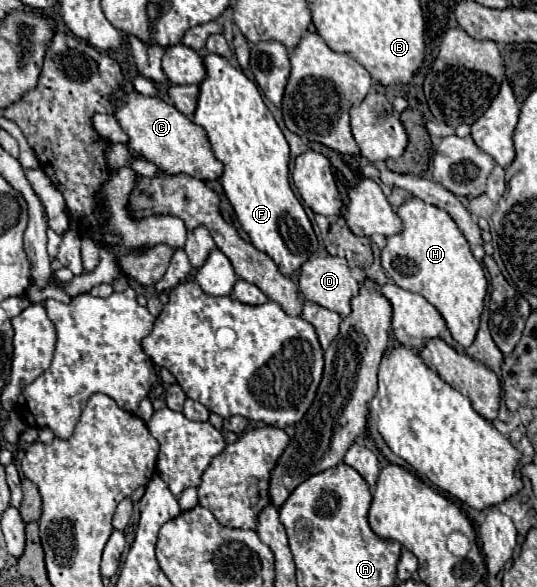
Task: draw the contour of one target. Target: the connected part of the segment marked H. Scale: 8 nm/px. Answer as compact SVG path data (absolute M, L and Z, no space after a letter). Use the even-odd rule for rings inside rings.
M409 198L403 202L397 210L399 218L403 220L403 230L395 236L387 238L387 246L381 252L381 266L385 268L385 274L403 290L421 294L427 302L431 302L439 314L443 316L451 336L461 344L461 346L471 346L471 342L477 336L479 330L479 318L483 312L483 300L487 294L487 278L483 272L483 266L473 258L469 244L457 224L451 220L447 212L443 212L437 206L425 204L419 198Z

